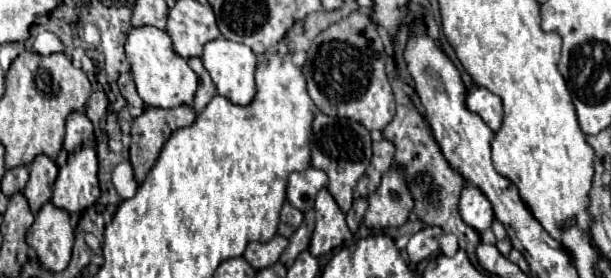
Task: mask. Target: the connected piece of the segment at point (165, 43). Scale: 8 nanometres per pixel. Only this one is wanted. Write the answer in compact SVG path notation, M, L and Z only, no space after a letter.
M132 27L126 41L126 59L132 67L130 71L136 83L136 91L148 107L176 109L180 105L192 105L198 85L196 73L188 67L186 59L172 53L172 41L166 31L160 31L156 27Z

